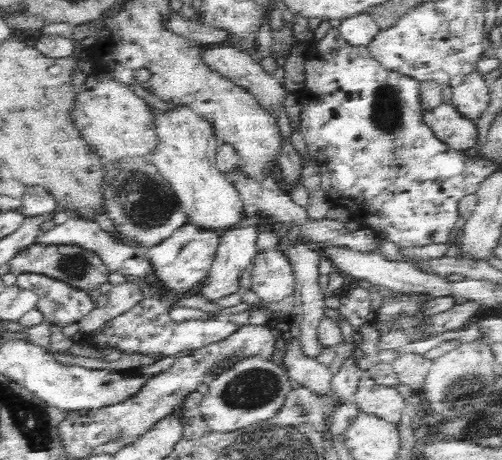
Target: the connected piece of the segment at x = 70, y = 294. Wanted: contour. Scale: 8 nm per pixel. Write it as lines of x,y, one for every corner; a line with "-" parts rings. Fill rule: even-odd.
40,274
17,275
18,287
39,295
37,309
49,325
74,325
80,323
94,308
96,303
84,293
66,283

